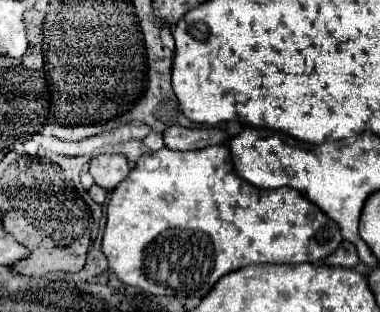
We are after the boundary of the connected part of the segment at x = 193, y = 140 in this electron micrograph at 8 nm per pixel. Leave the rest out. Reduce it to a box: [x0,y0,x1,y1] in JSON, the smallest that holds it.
[163,125,229,151]

